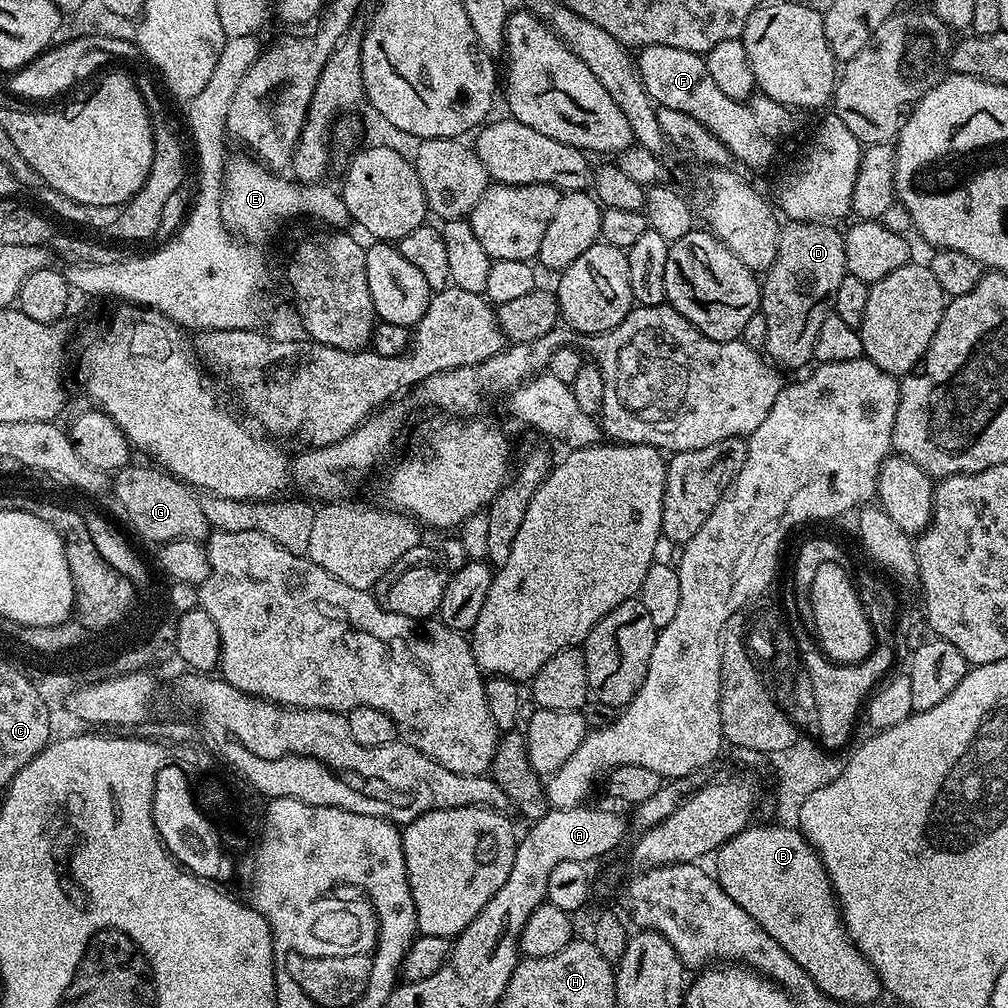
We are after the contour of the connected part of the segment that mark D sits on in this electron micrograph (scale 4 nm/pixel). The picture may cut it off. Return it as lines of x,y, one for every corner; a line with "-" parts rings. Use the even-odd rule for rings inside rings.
802,221
788,222
781,227
776,257
767,272
763,273
760,286
760,312
766,318
766,342
763,351
771,363
781,369
800,368
814,357
814,342
822,321
834,312
834,294
838,285
848,275
846,266
846,246
841,229
828,222

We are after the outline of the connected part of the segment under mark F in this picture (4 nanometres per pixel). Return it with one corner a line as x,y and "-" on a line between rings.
650,46
639,49
635,62
636,70
640,73
640,84
653,105
670,110
682,110
682,114
698,118
698,122
702,122
702,126
706,126
706,130
710,130
710,134
714,134
714,138
718,138
718,142
722,142
722,146
726,146
726,150
730,150
745,169
766,167
779,154
779,144
796,128
797,113
784,104
774,102
766,95
753,94
747,100
735,100
722,94
714,78
710,78
707,59
699,52
678,50
678,46

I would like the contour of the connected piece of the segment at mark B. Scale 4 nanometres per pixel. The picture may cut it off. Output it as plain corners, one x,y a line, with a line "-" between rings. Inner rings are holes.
770,822
770,824
756,824
744,828
737,836
730,838
716,849
714,861
714,875
716,881
814,978
818,990
825,992
830,998
841,1000
845,1006
852,1004
872,1004
882,996
880,976
872,969
872,964
857,950
848,932
844,929
844,919
840,917
840,906
836,902
836,894
832,890
832,883
828,871
822,866
820,855
808,844
808,839
799,827
787,828
784,824

